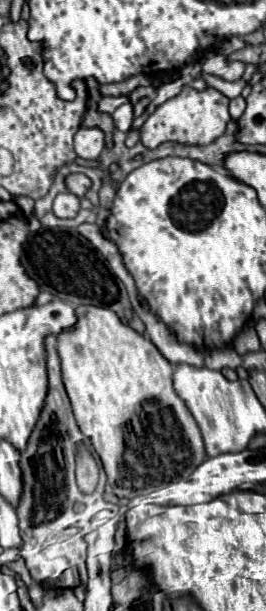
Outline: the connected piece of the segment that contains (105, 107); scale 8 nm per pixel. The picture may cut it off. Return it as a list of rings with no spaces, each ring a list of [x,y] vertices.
[[[103,97],[101,101],[99,101],[99,113],[113,113],[119,105],[123,105],[123,103],[127,103],[129,99],[127,97],[119,97],[119,99],[115,99],[115,97]]]

